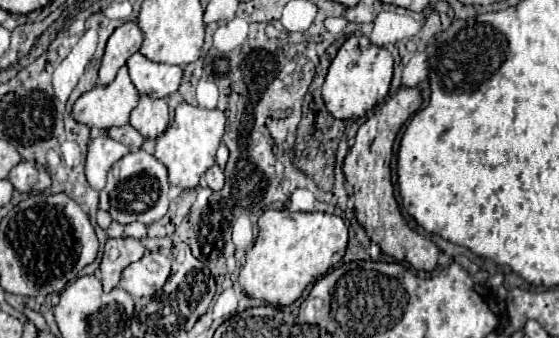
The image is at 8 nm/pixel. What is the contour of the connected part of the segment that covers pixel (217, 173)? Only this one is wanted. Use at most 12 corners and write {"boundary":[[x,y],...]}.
{"boundary":[[214,163],[204,181],[212,191],[224,187],[224,173]]}

